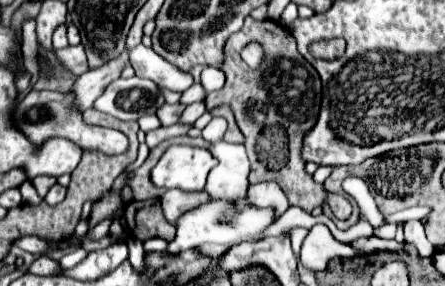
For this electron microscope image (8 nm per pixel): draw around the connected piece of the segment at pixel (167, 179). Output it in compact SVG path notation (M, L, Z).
M170 146L150 172L150 180L158 188L178 188L184 192L202 192L208 172L218 160L204 148Z

